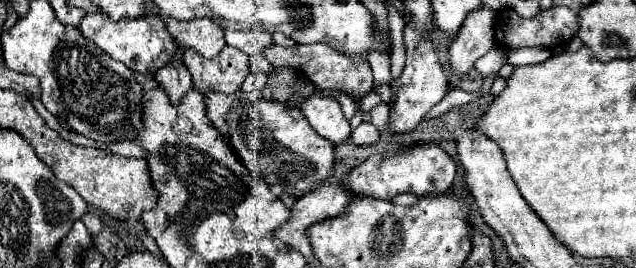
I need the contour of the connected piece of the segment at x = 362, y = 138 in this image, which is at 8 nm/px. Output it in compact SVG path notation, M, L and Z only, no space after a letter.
M361 123L353 133L351 133L351 139L357 143L357 145L375 145L381 141L381 135L377 133L377 129L373 127L373 123Z

